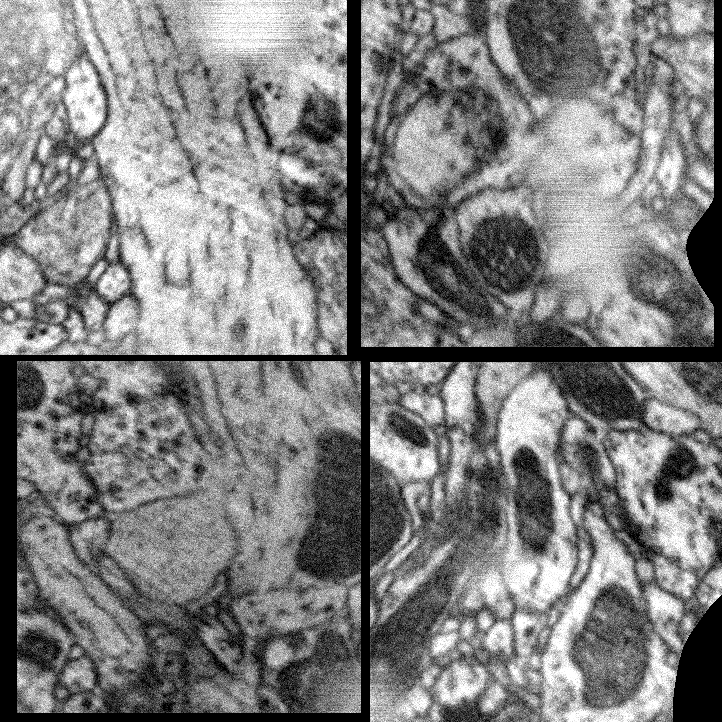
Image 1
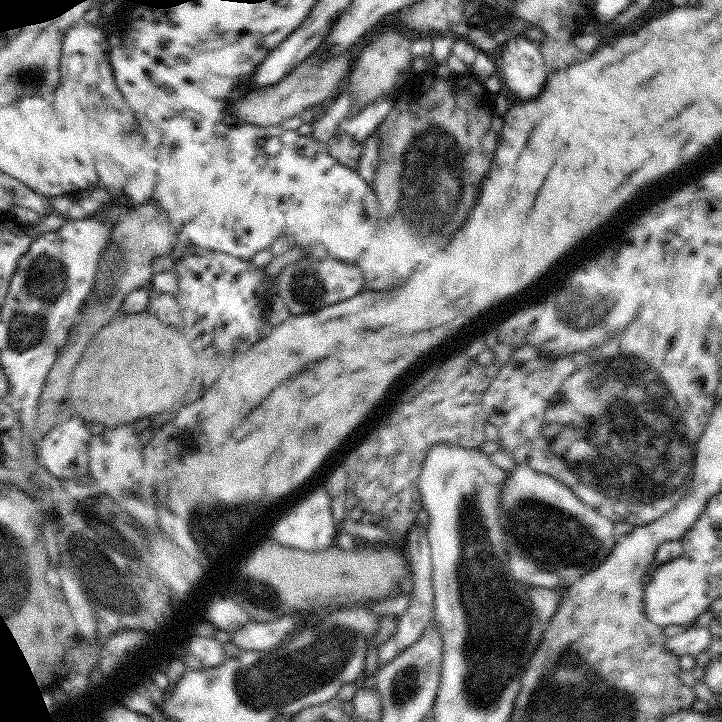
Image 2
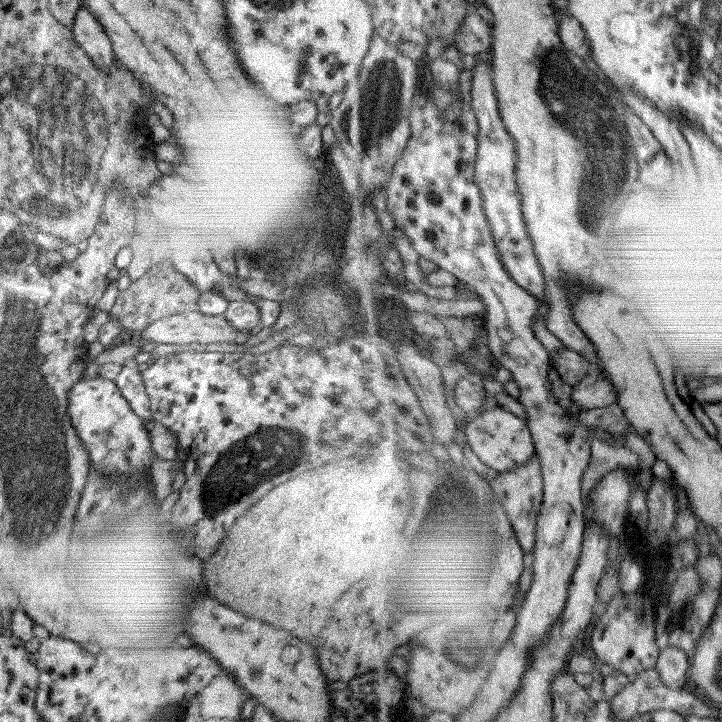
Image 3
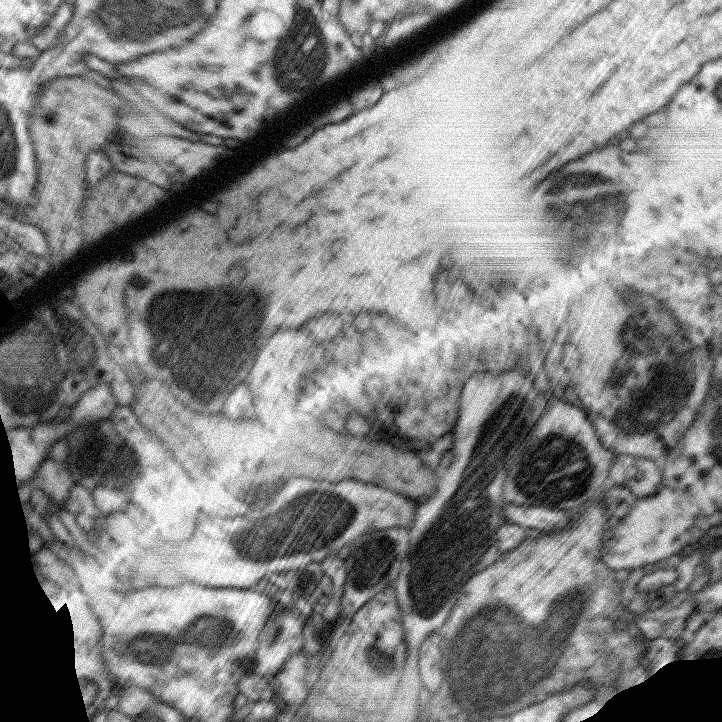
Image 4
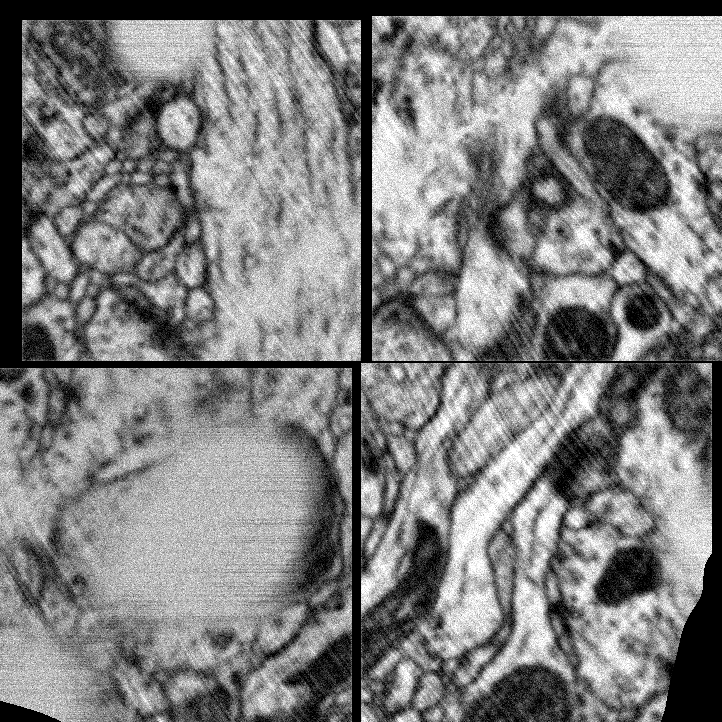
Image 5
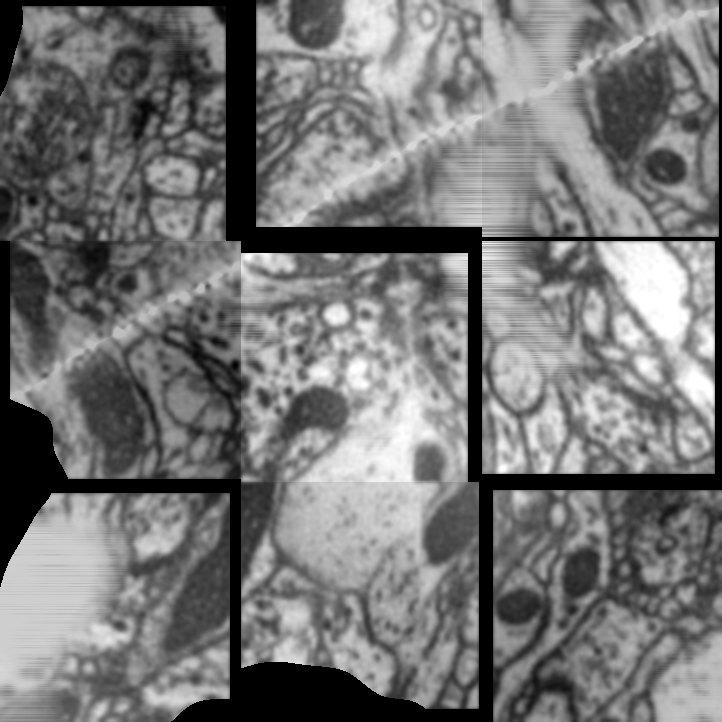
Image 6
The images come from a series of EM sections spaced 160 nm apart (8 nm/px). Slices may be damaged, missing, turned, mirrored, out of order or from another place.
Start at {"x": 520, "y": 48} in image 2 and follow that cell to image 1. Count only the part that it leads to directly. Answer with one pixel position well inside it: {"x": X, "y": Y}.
{"x": 82, "y": 95}

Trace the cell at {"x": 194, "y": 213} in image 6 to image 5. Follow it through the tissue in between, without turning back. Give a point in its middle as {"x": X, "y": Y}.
{"x": 189, "y": 267}

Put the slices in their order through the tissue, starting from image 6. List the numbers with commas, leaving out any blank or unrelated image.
6, 3, 5, 1, 4, 2

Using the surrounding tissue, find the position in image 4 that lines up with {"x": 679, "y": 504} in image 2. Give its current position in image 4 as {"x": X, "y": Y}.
{"x": 676, "y": 429}

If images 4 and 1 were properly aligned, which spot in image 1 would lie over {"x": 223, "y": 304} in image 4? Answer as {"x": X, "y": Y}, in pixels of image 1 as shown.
{"x": 331, "y": 496}

